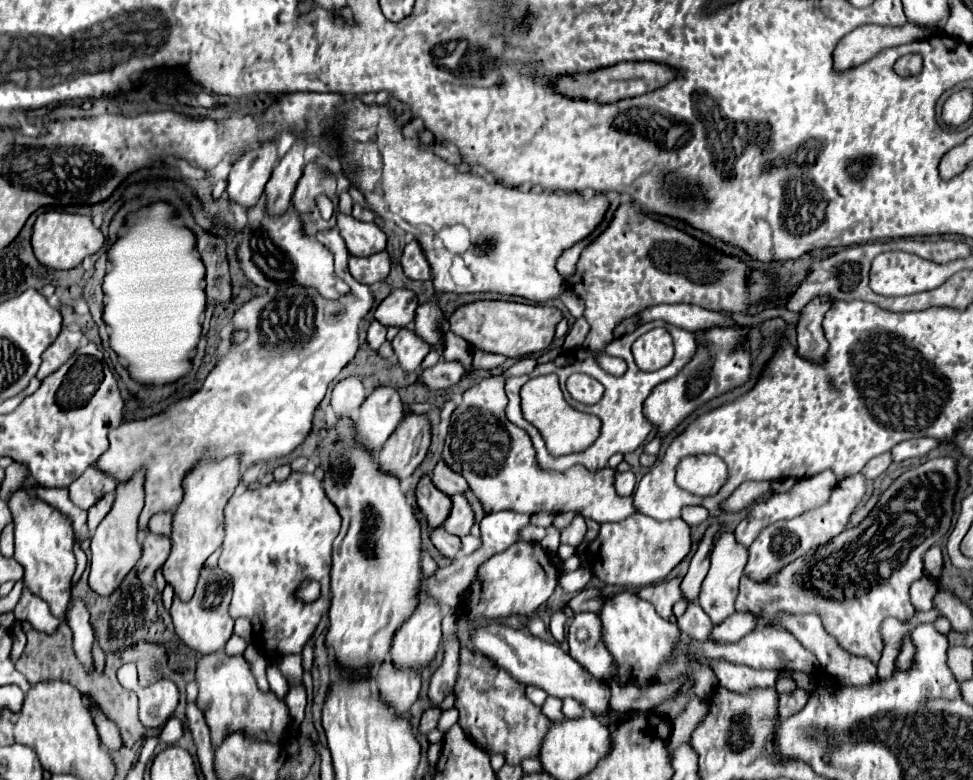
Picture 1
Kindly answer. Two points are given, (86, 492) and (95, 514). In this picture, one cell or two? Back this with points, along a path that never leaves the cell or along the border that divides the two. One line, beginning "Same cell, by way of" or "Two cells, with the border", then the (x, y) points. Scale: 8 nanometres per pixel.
Two cells, with the border (87, 511), (94, 504), (96, 504), (97, 500), (100, 500), (100, 498), (103, 498), (106, 494), (109, 494), (110, 492), (115, 492)

